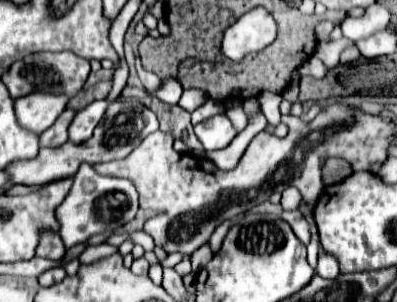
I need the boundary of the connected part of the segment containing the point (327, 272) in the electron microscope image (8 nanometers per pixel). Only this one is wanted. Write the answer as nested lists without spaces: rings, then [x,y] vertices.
[[[320,248],[320,252],[318,252],[316,272],[318,272],[322,278],[336,278],[336,274],[340,274],[338,260],[336,260],[330,252],[326,252],[324,248]]]

